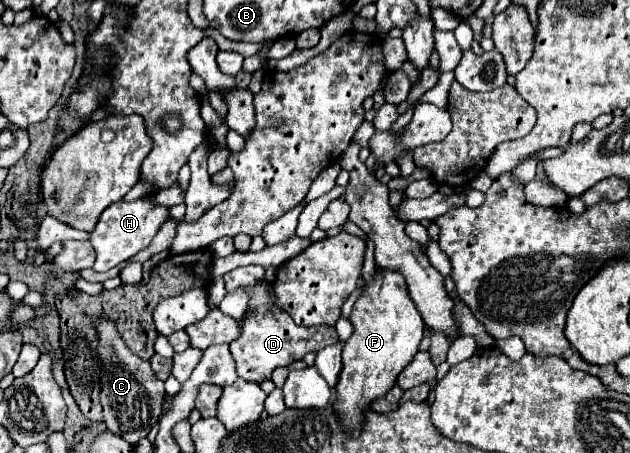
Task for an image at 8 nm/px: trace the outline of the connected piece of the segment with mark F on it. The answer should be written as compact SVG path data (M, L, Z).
M377 268L373 282L365 282L361 296L353 304L351 314L353 334L343 348L343 370L335 388L337 398L333 408L341 414L345 430L357 434L361 414L369 402L383 396L397 380L397 374L411 362L425 334L425 322L409 298L405 278L389 268Z

